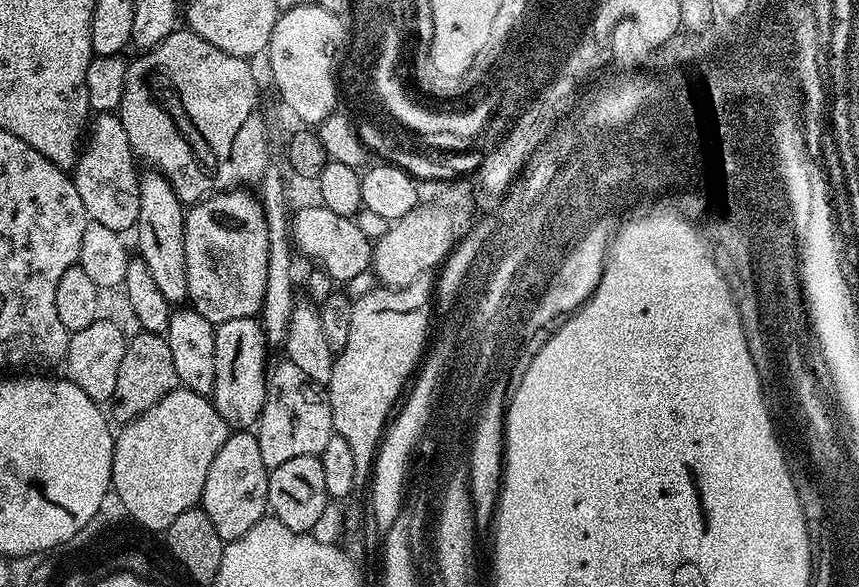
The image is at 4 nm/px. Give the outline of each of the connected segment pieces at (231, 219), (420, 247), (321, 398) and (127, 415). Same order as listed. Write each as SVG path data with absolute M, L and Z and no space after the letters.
M232 189L205 197L184 217L188 300L212 325L234 318L255 317L266 290L268 226L263 203L247 189Z
M456 188L446 193L442 200L432 200L429 204L417 203L410 214L402 214L402 218L391 221L386 234L375 241L372 250L370 268L373 273L376 271L379 283L390 289L407 288L415 285L423 272L443 265L449 252L457 247L458 241L469 231L473 219L471 208L472 200L467 190Z
M287 358L281 359L281 364L273 363L268 374L266 402L254 435L258 450L262 450L262 462L270 470L282 466L289 458L302 458L302 454L319 456L334 435L327 391Z
M137 331L125 343L122 363L118 366L118 382L114 385L114 394L110 404L111 419L127 422L146 414L150 406L154 406L159 400L166 398L166 394L173 392L179 382L167 339L158 332Z

